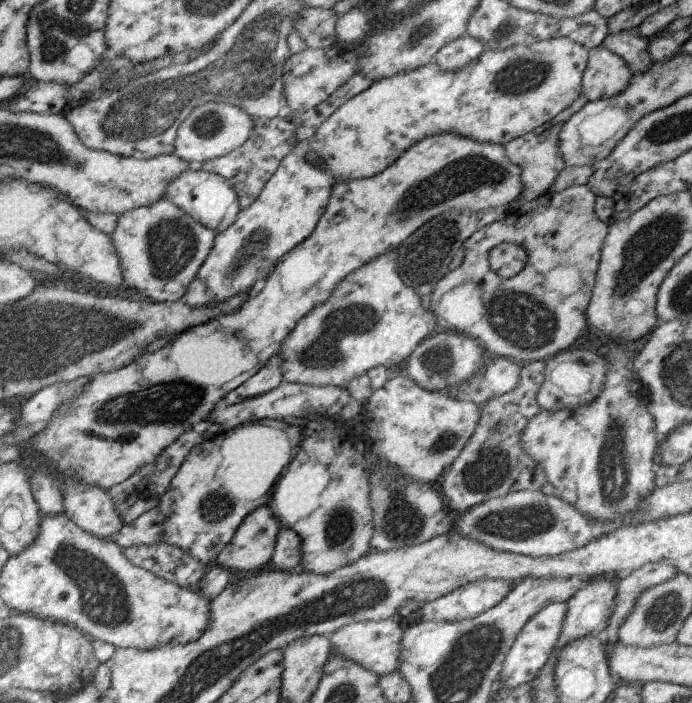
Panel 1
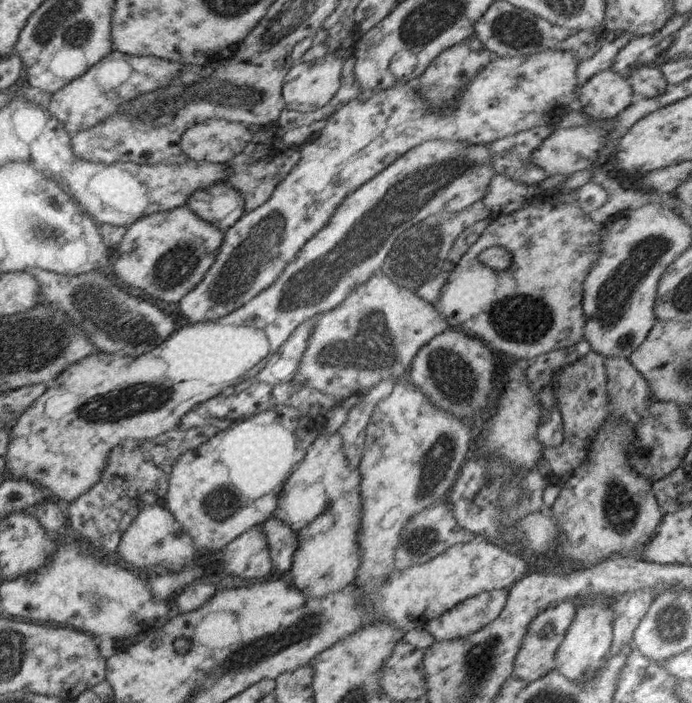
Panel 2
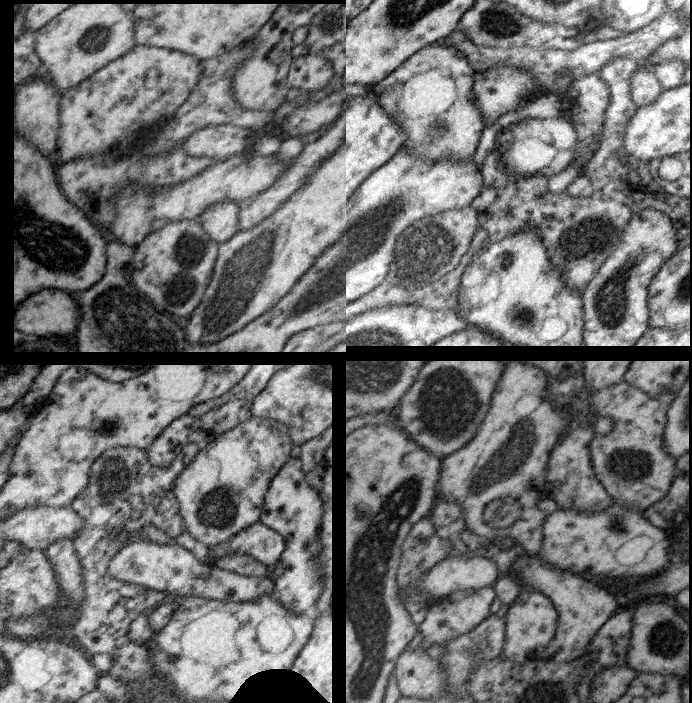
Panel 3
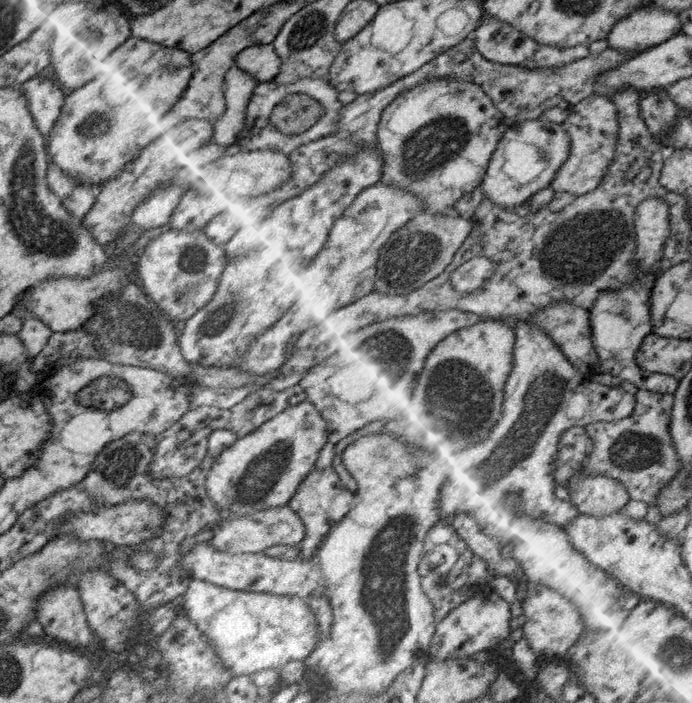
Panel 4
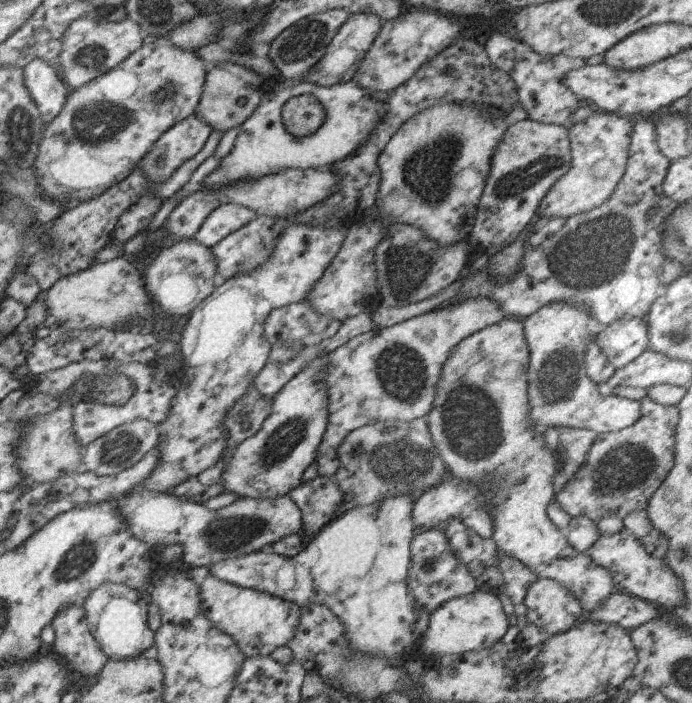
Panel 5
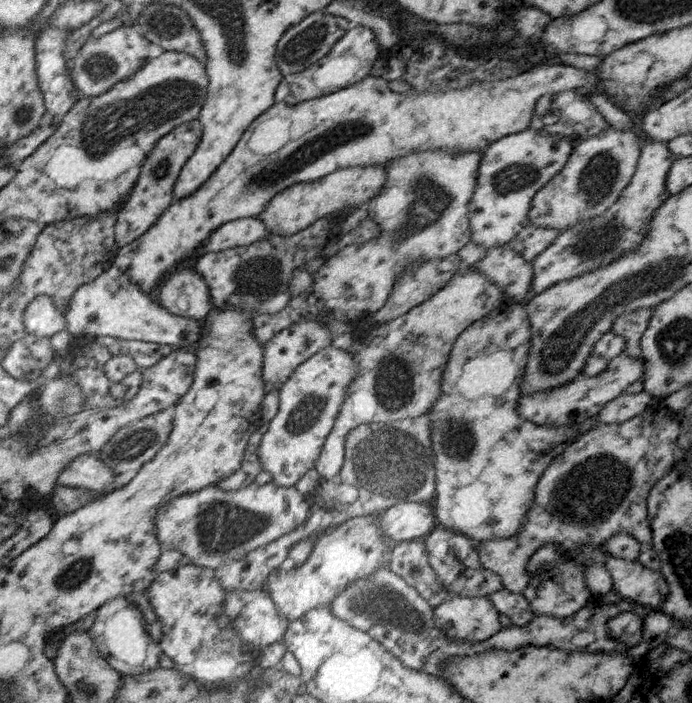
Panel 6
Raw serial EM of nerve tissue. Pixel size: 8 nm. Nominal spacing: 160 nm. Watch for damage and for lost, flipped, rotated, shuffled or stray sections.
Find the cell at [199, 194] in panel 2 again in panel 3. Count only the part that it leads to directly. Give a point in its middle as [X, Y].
[221, 220]

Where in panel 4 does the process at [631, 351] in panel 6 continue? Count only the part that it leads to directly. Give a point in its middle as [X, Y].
[544, 257]

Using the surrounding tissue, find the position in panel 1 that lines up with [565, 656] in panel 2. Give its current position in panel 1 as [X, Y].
[559, 654]

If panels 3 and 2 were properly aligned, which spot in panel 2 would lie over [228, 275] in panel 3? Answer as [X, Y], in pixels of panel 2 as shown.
[233, 264]

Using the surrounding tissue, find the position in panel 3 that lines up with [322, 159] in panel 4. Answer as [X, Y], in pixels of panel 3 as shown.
[340, 161]

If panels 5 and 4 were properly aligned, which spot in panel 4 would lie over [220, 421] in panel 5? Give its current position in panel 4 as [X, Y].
[225, 427]

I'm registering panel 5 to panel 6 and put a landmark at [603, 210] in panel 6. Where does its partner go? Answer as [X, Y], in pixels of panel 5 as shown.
[597, 218]

